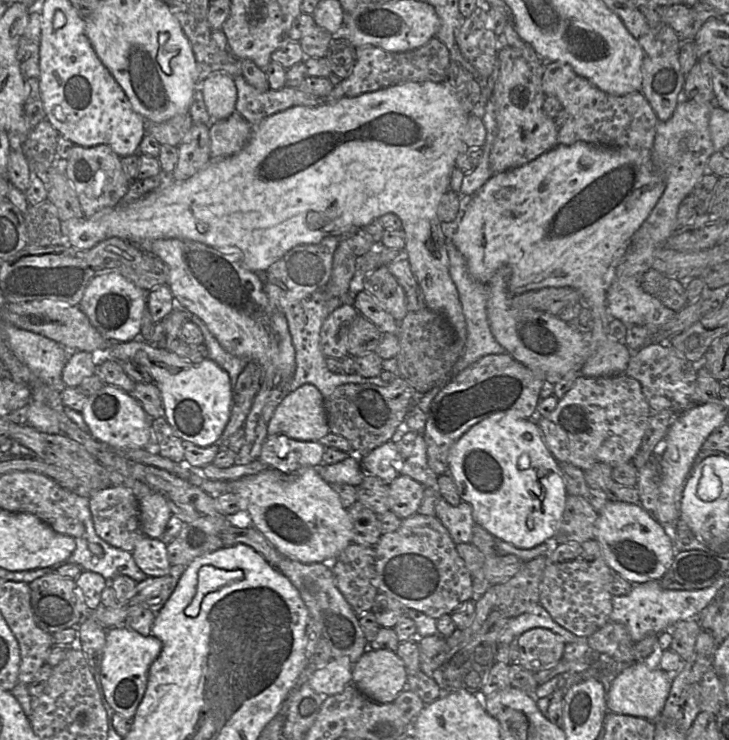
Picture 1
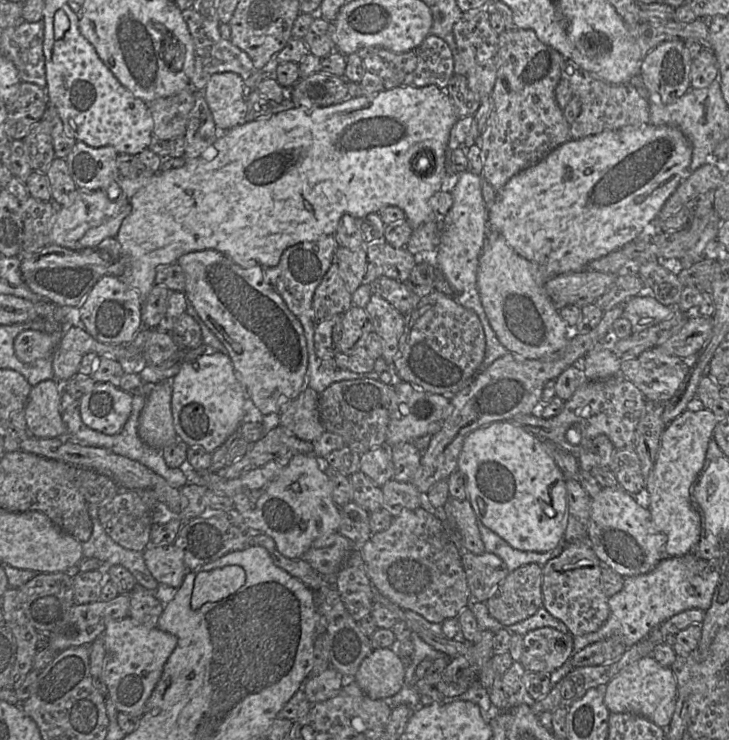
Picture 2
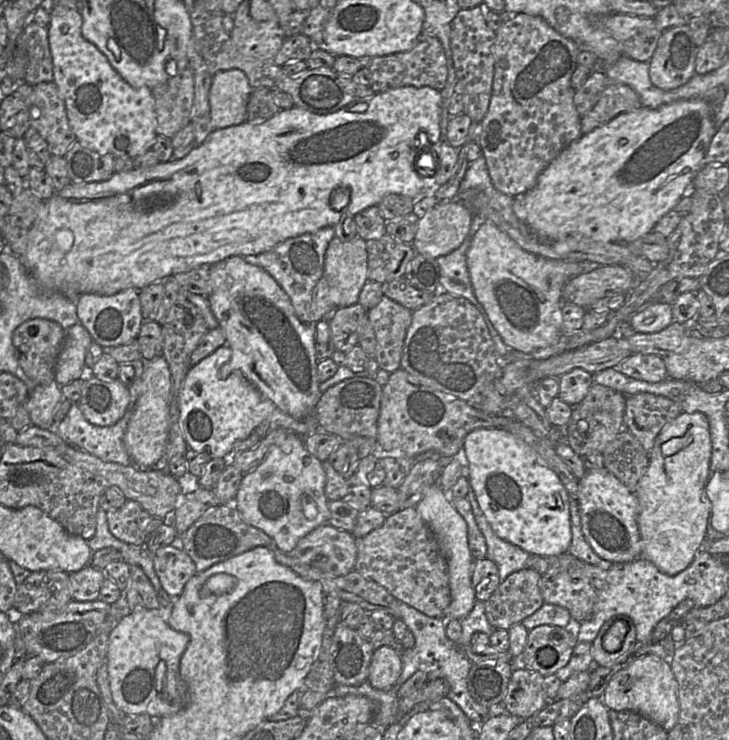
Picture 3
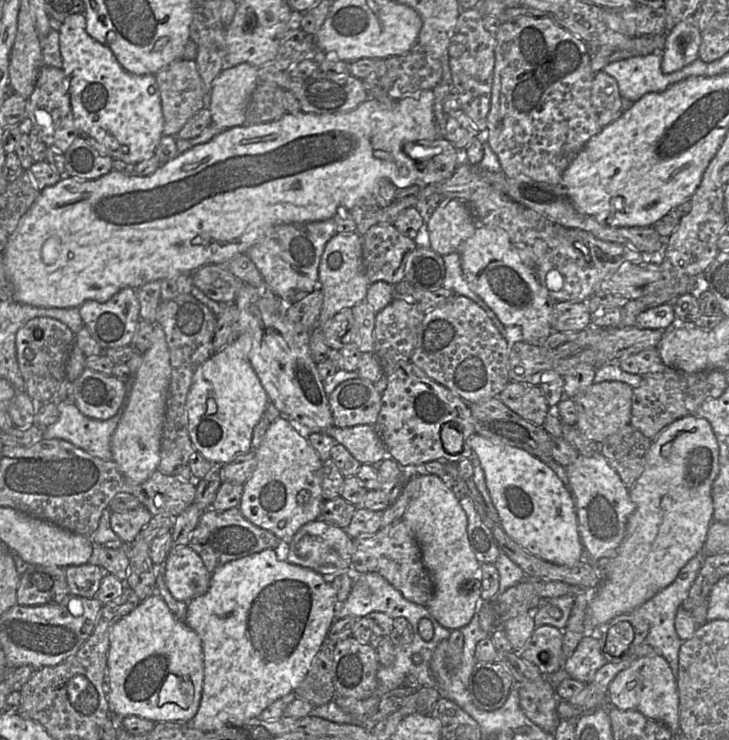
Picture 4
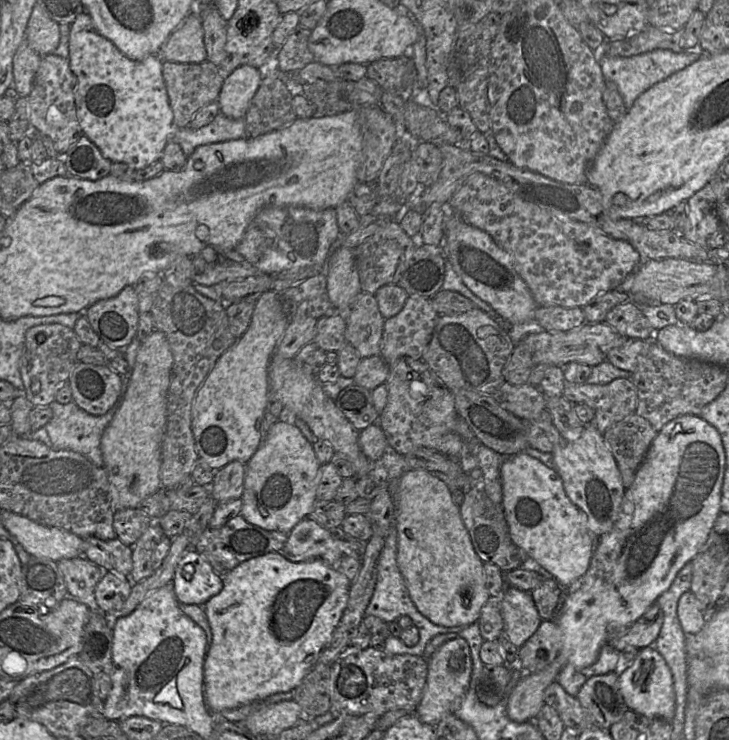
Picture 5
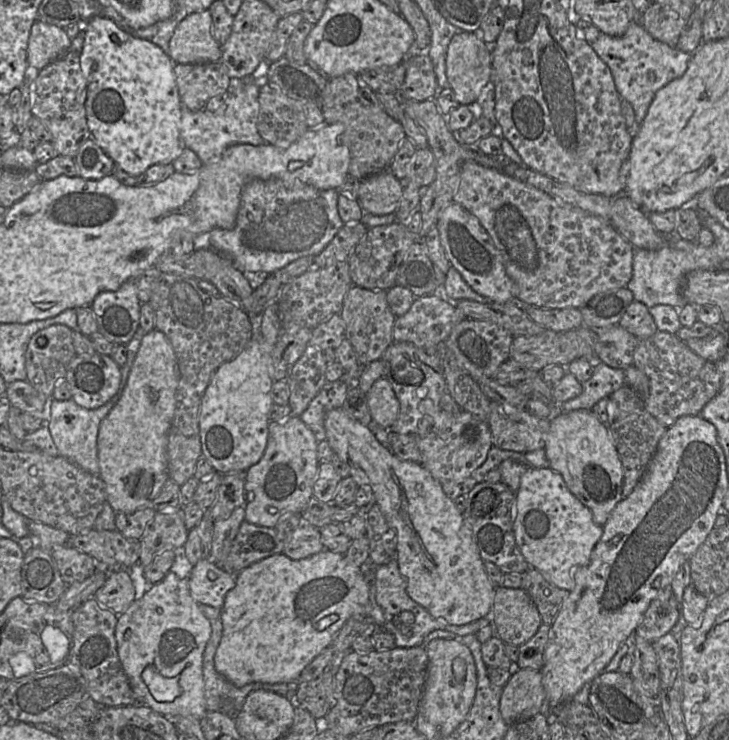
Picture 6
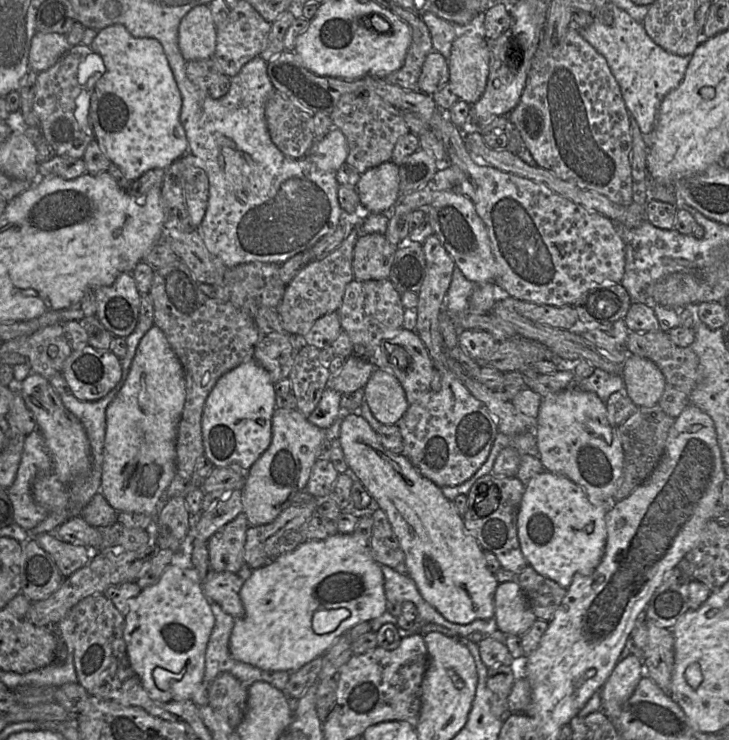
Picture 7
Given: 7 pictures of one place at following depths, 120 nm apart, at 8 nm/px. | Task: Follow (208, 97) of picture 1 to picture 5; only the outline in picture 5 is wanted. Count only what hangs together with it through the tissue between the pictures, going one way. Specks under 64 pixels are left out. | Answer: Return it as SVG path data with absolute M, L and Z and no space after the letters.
M241 65L226 76L217 98L220 113L232 119L243 118L265 71Z

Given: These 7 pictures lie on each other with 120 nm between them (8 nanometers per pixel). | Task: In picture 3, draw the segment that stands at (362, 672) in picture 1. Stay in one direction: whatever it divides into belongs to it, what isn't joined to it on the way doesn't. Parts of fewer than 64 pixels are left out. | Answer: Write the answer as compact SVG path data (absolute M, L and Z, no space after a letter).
M390 646L374 650L369 666L367 681L375 689L389 690L402 673L402 660Z

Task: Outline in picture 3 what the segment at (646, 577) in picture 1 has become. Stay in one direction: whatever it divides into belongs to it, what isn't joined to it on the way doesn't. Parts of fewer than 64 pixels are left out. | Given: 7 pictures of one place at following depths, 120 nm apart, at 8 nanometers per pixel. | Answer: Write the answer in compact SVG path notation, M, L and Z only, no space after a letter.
M606 468L587 470L579 480L578 503L583 534L600 558L615 564L629 563L641 557L638 499L615 475Z

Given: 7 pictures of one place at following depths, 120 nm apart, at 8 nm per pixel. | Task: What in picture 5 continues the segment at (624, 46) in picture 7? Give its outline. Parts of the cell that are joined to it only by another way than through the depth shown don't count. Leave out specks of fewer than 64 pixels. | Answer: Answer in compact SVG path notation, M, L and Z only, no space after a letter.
M700 48L682 52L674 52L669 49L656 49L630 57L608 56L601 51L598 52L598 57L604 78L606 81L614 82L618 86L625 106L629 109L642 93L653 85L693 64L703 54L704 52L702 52Z

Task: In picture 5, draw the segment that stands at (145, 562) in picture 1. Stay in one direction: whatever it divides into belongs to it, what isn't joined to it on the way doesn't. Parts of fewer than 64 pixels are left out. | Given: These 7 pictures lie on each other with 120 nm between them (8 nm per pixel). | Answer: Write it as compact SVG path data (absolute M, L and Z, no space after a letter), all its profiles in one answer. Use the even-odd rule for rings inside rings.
M195 549L187 550L179 560L172 580L179 603L203 606L223 588L223 576L216 573L207 559ZM187 564L194 566L194 574L188 580L182 575Z

